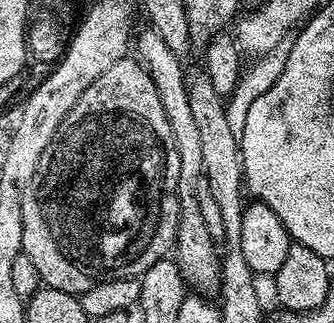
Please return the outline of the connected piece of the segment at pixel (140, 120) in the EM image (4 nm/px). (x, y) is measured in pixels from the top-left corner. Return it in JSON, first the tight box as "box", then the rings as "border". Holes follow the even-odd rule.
{"box":[20,58,181,297],"border":[[[136,58],[120,59],[103,77],[91,81],[91,85],[79,97],[79,101],[63,117],[63,125],[51,137],[51,145],[43,149],[43,157],[39,157],[39,169],[35,169],[35,177],[31,177],[31,185],[23,193],[20,202],[20,213],[23,214],[23,245],[21,250],[29,247],[25,254],[39,269],[39,277],[46,287],[63,289],[63,293],[71,293],[80,297],[84,291],[91,289],[96,283],[105,279],[135,279],[138,278],[155,261],[166,258],[174,250],[177,242],[177,222],[181,216],[179,201],[176,197],[176,186],[179,182],[179,149],[175,149],[175,137],[171,137],[171,125],[167,125],[167,113],[163,113],[163,101],[159,101],[159,89],[155,89],[155,81],[147,73],[142,63]],[[101,115],[126,115],[129,119],[101,119]]]}

